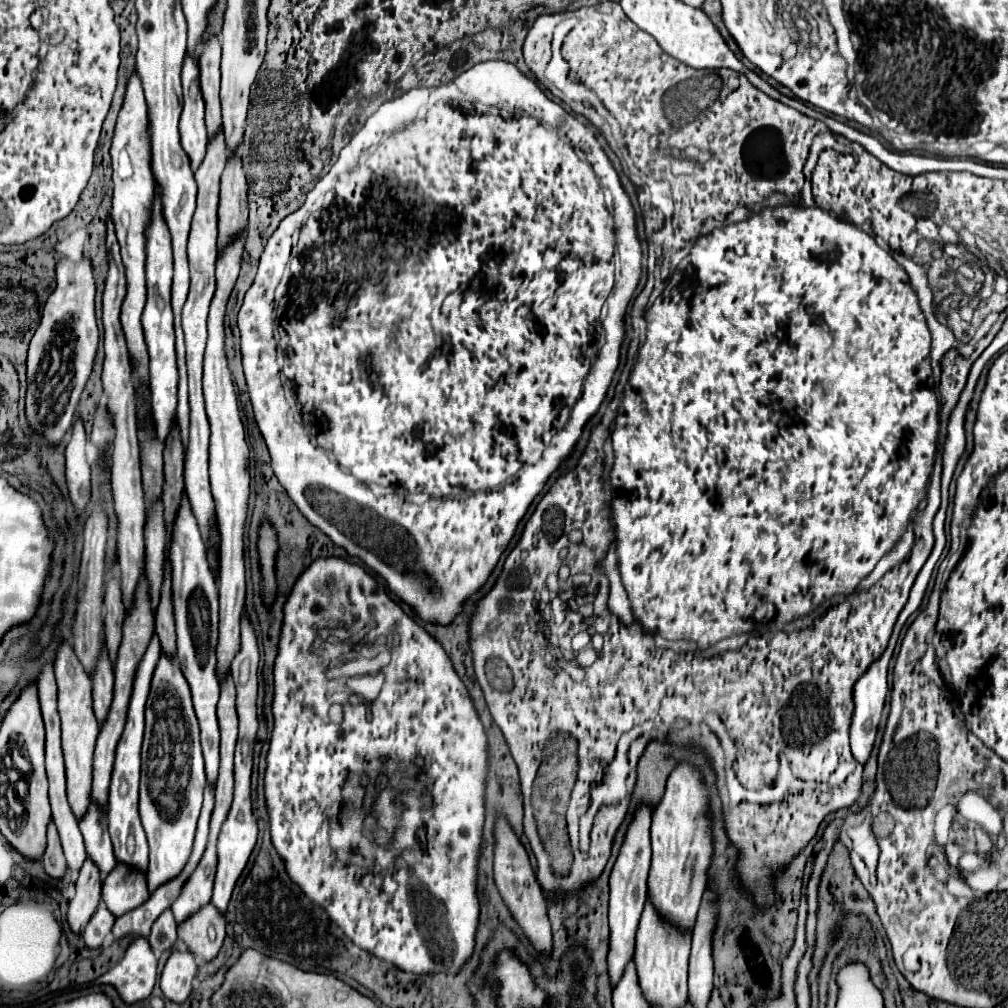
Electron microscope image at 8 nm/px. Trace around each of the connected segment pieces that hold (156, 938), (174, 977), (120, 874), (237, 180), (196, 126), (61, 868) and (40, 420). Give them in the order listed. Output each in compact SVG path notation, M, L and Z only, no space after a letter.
M166 910L152 926L152 932L148 936L148 942L150 942L150 948L154 954L162 954L162 952L168 952L174 942L176 942L176 922L174 922L174 916L170 910Z
M172 952L160 976L160 988L164 992L164 998L176 1004L186 1002L192 992L192 980L196 972L196 958L190 952Z
M116 864L116 868L104 878L102 902L110 908L114 918L142 906L146 896L146 876L134 868L126 868L126 864Z
M240 152L228 156L226 168L222 172L220 186L220 208L218 208L218 250L230 244L236 234L246 228L248 222L248 182L242 170Z
M190 54L184 58L182 66L182 88L184 88L184 108L180 118L180 140L182 148L190 156L192 170L198 170L206 154L206 124L204 124L204 100L198 88L198 62Z
M50 822L50 826L48 826L48 848L46 848L46 852L44 852L42 866L44 866L46 874L48 874L52 880L60 880L60 878L64 878L64 874L66 874L64 852L62 852L62 846L60 846L60 840L58 840L58 832L56 832L56 828L54 828L52 822Z
M62 258L56 264L56 288L46 300L42 320L28 348L26 418L32 428L42 432L52 442L60 442L72 426L80 394L94 366L100 336L94 314L94 296L96 280L92 274L92 260L82 258L72 262Z

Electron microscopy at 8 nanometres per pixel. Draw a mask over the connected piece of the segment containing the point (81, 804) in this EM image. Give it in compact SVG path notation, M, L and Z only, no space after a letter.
M60 644L56 656L56 682L58 682L58 712L62 718L62 750L66 760L66 780L68 780L68 804L74 810L76 820L80 822L86 816L86 808L90 806L90 788L92 788L92 756L94 756L94 740L98 738L98 722L92 710L92 680L82 670L72 644Z

